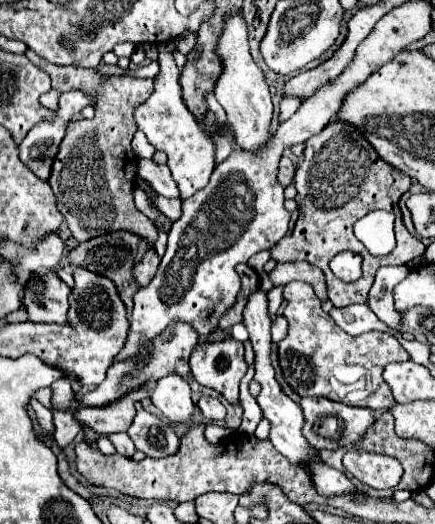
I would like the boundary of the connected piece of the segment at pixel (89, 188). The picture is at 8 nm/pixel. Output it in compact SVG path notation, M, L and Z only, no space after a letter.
M27 48L25 56L41 70L45 70L51 78L51 86L59 93L77 89L85 92L95 100L95 118L93 120L77 120L69 122L67 134L59 146L59 154L53 164L53 172L49 178L49 184L57 196L57 208L67 220L67 226L75 240L87 242L95 238L95 232L117 232L117 230L127 230L135 234L135 220L149 220L133 202L133 186L137 180L137 156L133 154L131 140L133 134L137 132L137 124L133 118L133 110L141 106L151 94L153 94L153 78L133 78L133 76L103 76L97 68L95 70L85 70L77 66L55 66L51 62L45 62L45 58L33 54L33 50Z

